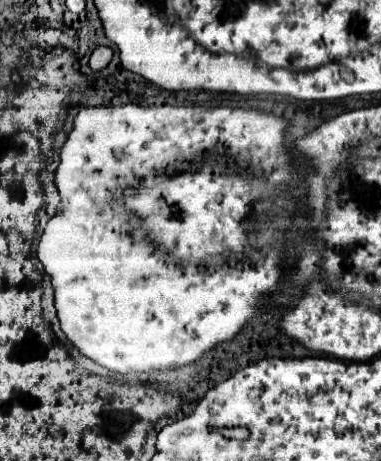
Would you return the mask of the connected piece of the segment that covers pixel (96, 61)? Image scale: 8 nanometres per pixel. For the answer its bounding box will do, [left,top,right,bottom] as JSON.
[89,46,113,70]

